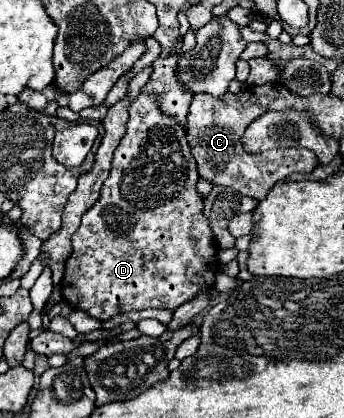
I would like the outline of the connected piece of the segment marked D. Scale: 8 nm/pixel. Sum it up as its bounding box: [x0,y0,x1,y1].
[62,94,220,322]

